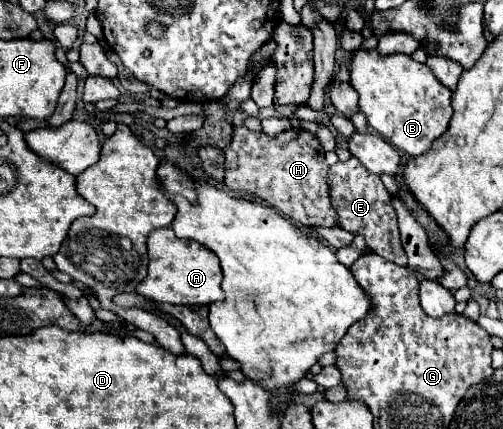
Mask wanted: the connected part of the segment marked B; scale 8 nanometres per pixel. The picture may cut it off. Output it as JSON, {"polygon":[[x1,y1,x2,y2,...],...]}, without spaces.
{"polygon":[[358,49,354,59,352,59,352,71,350,71,350,85,358,91,360,95,360,111,364,111,368,125,378,131,390,145,394,145,398,151,404,151,412,157,422,155,430,149,432,141,438,139,450,121,452,107,450,107,450,91,436,81,432,69,428,65,416,63,412,57,396,53,382,57,378,51,362,51]]}

